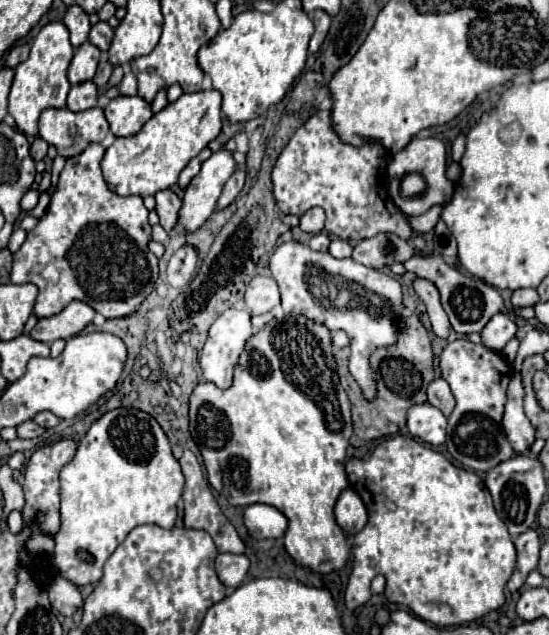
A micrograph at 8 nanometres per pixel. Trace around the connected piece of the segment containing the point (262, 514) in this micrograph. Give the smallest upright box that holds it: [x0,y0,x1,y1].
[244,503,288,539]

